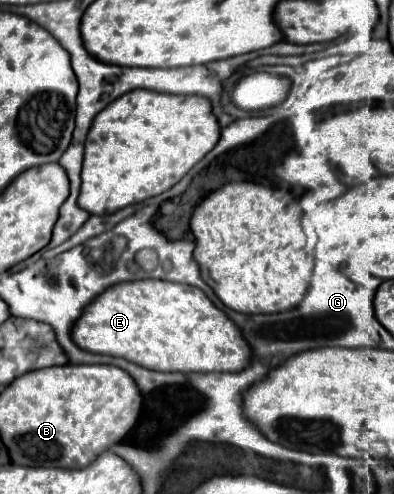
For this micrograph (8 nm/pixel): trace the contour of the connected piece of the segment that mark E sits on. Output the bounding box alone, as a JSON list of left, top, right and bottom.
[72,279,250,371]

